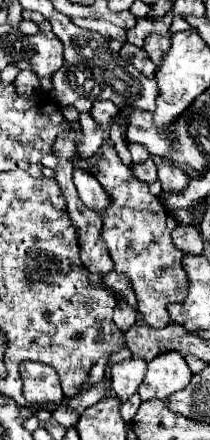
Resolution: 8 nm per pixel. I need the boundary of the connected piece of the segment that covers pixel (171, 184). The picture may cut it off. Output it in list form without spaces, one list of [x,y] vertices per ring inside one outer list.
[[[150,156],[150,158],[152,158],[154,164],[158,166],[158,180],[160,180],[160,184],[162,184],[164,190],[180,192],[180,190],[184,190],[184,188],[188,186],[190,178],[184,174],[182,168],[168,164],[168,162],[166,162],[164,158],[160,158],[160,156]]]

